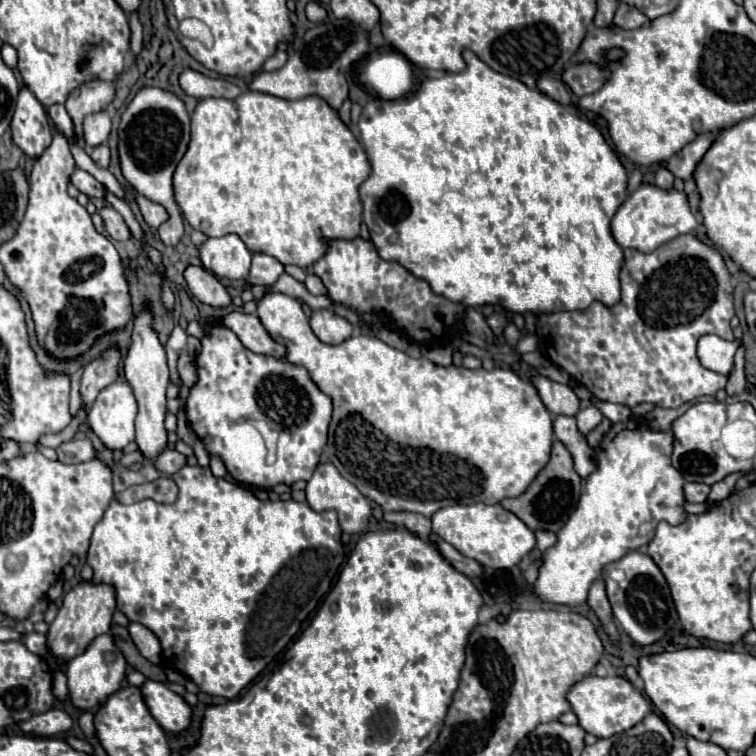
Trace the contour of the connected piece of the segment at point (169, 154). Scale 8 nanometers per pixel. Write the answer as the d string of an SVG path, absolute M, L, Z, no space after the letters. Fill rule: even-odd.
M144 88L140 90L126 112L122 114L120 122L120 164L124 178L134 186L134 190L152 202L162 204L170 220L164 222L158 232L164 244L174 246L184 236L184 222L180 216L180 210L174 202L174 190L172 190L172 174L186 152L188 140L190 140L190 116L186 112L186 106L180 98L176 98L172 92L160 90L160 88ZM154 164L154 166L146 166Z

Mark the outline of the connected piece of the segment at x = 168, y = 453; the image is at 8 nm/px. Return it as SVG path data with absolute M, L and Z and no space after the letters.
M162 450L154 460L152 460L152 464L158 468L158 472L162 472L162 474L174 474L174 472L178 472L184 464L186 464L186 458L180 454L180 452L176 452L176 450Z

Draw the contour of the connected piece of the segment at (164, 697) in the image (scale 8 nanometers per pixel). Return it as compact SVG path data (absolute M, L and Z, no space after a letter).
M146 680L140 686L140 692L144 696L144 702L146 702L150 714L158 720L158 724L166 732L178 734L188 728L190 718L192 718L192 710L184 702L182 696L168 690L166 684L154 682L154 680Z

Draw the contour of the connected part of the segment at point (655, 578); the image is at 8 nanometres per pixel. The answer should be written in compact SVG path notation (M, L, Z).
M628 552L614 564L606 564L602 570L606 582L606 594L620 628L636 642L636 644L652 644L660 640L676 622L678 614L670 596L670 588L664 580L664 574L656 566L656 562L640 552Z

